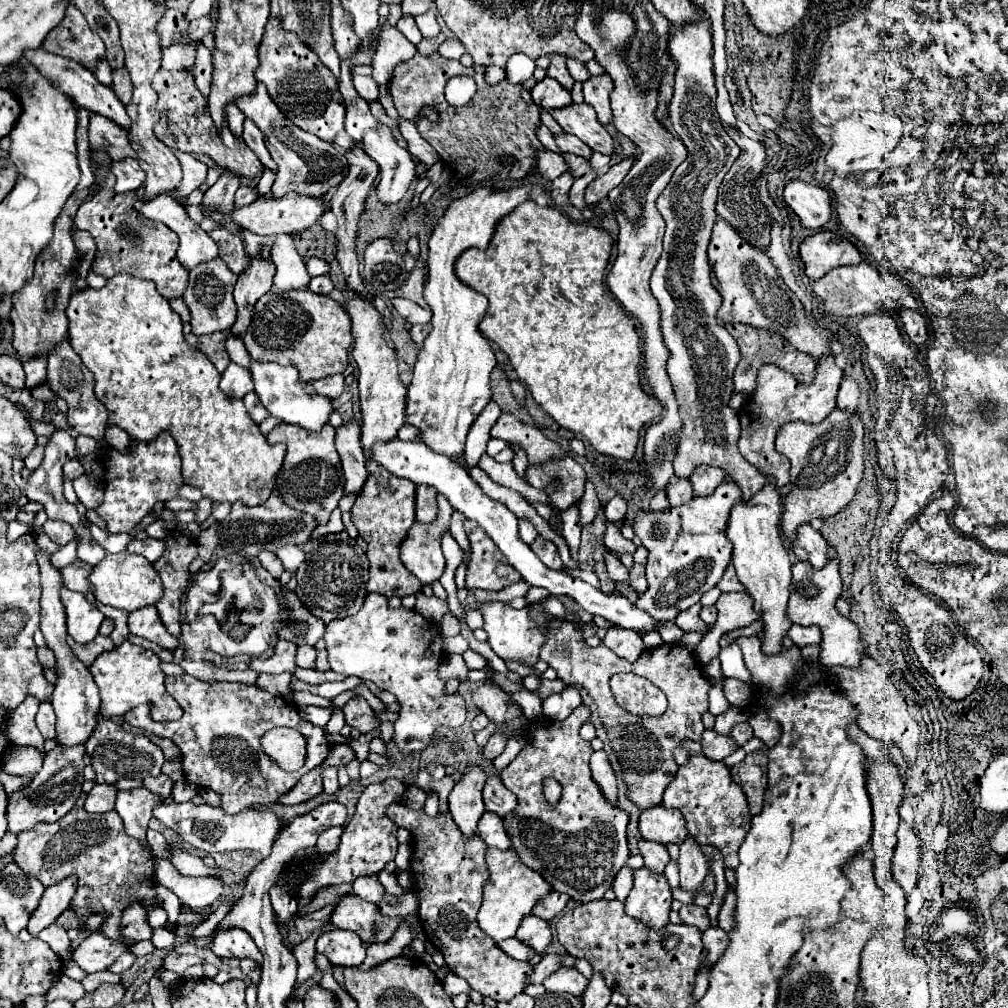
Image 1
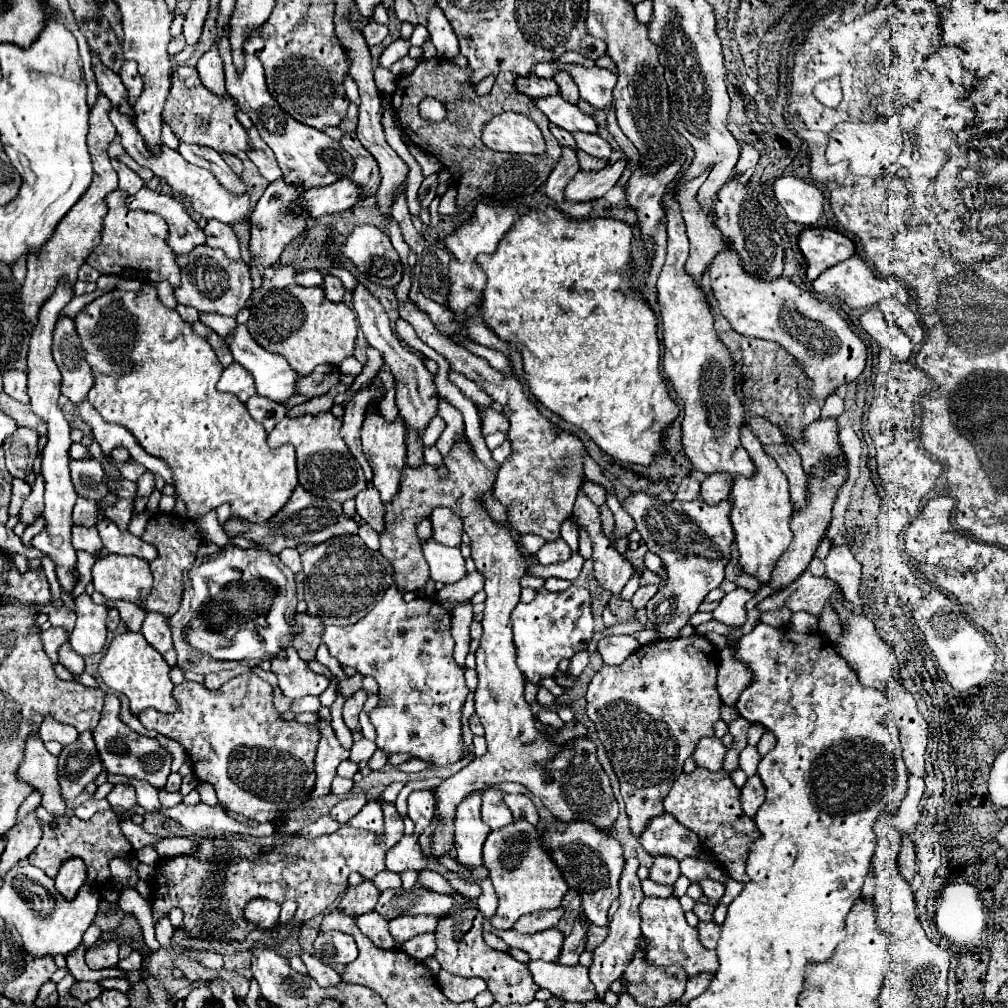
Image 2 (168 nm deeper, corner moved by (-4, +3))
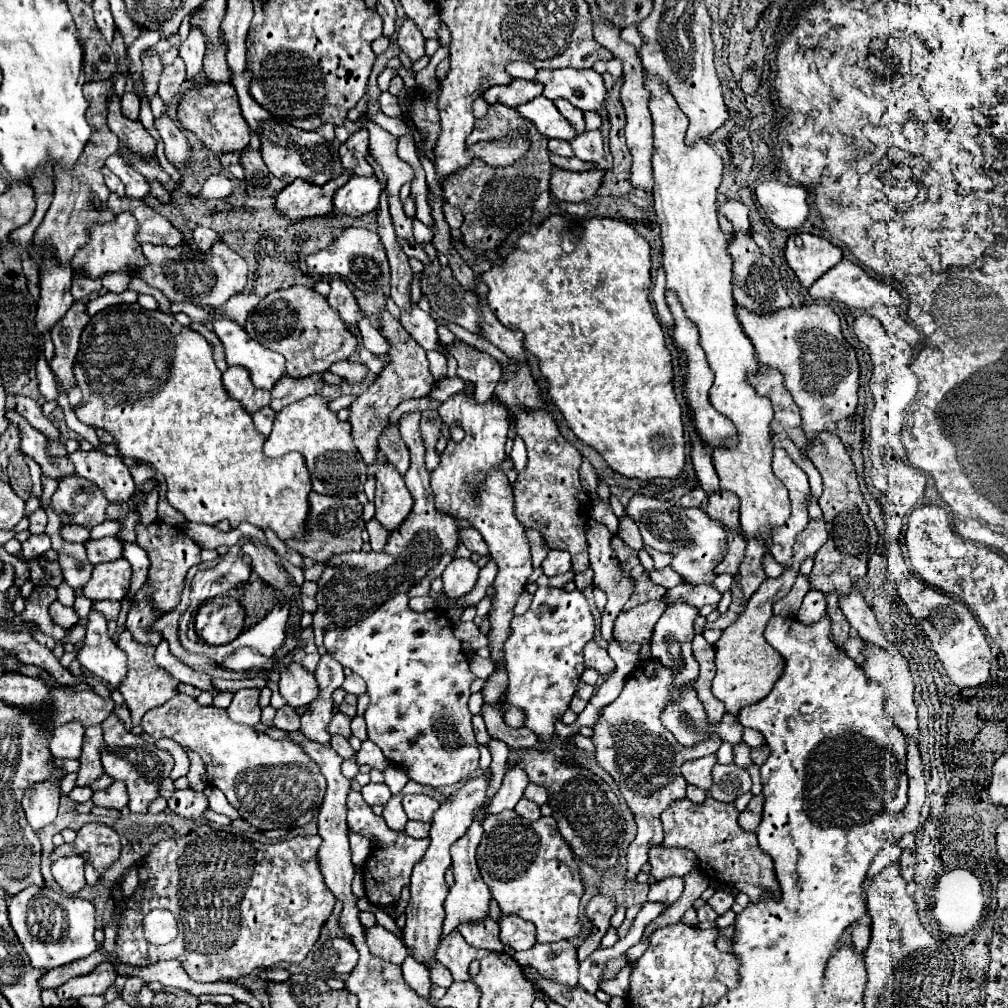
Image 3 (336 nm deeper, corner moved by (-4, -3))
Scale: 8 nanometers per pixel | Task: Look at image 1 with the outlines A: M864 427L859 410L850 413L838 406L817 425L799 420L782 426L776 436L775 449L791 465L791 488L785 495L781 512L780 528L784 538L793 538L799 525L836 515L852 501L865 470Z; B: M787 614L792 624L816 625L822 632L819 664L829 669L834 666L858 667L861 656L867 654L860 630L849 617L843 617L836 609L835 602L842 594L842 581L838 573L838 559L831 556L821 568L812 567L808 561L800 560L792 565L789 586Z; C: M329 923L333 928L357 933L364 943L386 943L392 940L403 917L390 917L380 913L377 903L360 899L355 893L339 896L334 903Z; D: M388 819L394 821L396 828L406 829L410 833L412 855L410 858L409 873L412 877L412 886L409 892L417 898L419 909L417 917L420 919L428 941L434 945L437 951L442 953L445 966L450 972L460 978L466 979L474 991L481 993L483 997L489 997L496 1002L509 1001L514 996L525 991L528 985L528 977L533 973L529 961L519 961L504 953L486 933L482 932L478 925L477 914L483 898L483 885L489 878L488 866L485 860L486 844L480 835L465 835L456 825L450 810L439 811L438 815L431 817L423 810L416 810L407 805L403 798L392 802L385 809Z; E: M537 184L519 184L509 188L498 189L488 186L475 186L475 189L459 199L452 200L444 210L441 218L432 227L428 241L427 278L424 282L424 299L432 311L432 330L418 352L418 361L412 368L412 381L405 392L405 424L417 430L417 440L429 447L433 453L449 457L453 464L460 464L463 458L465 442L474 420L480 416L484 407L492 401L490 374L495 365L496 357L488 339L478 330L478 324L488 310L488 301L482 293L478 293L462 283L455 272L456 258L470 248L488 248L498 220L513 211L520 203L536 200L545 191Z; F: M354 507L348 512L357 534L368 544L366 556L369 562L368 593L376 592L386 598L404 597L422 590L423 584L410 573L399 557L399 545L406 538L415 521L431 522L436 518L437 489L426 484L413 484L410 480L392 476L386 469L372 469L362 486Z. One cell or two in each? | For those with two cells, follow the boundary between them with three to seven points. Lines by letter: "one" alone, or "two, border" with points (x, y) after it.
A: one
B: one
C: one
D: one
E: one
F: two, border (415, 484), (414, 502), (415, 520)

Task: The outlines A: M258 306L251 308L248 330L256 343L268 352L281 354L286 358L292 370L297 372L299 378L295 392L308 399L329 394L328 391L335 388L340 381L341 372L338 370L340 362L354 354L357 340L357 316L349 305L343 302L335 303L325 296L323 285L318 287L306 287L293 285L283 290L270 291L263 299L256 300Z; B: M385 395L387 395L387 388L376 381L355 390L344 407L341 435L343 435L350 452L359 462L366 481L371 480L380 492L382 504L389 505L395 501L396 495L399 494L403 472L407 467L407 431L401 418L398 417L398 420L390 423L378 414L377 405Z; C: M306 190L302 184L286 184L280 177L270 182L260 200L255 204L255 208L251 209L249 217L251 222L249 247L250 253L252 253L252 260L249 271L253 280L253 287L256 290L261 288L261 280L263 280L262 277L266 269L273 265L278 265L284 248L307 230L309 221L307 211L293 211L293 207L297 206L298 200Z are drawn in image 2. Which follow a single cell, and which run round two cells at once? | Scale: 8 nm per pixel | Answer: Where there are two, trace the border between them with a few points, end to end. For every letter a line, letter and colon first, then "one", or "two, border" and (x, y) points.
A: two, border (337, 366), (321, 363), (309, 373), (299, 377)
B: two, border (376, 407), (367, 413), (360, 430), (360, 442), (372, 472), (371, 479)
C: one

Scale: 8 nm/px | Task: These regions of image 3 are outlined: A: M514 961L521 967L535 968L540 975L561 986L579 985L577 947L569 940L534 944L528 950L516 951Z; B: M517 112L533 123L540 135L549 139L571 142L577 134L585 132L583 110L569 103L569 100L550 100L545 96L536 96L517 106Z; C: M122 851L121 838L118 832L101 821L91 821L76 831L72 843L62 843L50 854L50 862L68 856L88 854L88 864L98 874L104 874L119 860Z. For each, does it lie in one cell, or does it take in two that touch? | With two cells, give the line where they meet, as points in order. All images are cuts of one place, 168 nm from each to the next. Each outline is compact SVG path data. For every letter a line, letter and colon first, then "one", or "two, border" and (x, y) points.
A: one
B: two, border (553, 100), (553, 104), (560, 114), (577, 133)
C: one

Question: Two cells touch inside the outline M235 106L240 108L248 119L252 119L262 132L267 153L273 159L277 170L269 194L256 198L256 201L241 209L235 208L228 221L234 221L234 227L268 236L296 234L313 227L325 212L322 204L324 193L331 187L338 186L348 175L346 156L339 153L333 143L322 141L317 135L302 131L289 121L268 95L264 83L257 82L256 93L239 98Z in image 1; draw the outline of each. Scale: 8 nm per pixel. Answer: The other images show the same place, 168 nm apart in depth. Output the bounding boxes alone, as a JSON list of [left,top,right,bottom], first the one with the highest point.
[[235,82,349,198],[228,193,325,235]]

